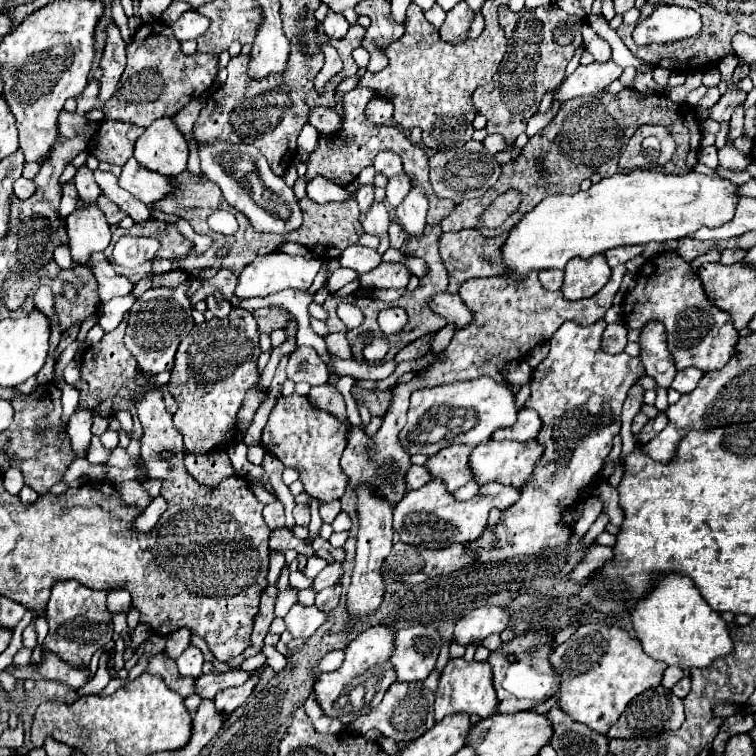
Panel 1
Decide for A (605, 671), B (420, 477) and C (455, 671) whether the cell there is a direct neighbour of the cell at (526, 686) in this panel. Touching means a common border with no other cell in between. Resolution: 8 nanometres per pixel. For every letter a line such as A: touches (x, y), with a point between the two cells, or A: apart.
A: touches (555, 671)
B: apart
C: touches (493, 685)

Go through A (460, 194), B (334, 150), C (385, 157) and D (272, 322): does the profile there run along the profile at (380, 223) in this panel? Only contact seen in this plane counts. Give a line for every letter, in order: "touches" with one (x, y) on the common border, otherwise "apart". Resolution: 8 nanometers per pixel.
A: apart
B: apart
C: apart
D: apart

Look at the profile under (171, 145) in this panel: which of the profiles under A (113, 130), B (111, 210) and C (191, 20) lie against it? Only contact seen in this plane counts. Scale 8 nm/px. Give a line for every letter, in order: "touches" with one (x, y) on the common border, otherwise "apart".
A: touches (136, 140)
B: apart
C: apart

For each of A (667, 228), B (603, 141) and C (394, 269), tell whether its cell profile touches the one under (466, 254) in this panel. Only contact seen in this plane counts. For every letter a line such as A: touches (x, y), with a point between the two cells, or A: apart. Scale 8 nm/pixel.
A: touches (502, 254)
B: touches (479, 229)
C: apart

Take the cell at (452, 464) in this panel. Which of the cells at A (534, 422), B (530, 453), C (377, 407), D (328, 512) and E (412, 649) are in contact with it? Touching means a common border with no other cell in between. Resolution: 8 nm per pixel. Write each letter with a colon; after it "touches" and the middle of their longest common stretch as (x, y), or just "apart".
A: apart
B: touches (469, 463)
C: apart
D: apart
E: apart

